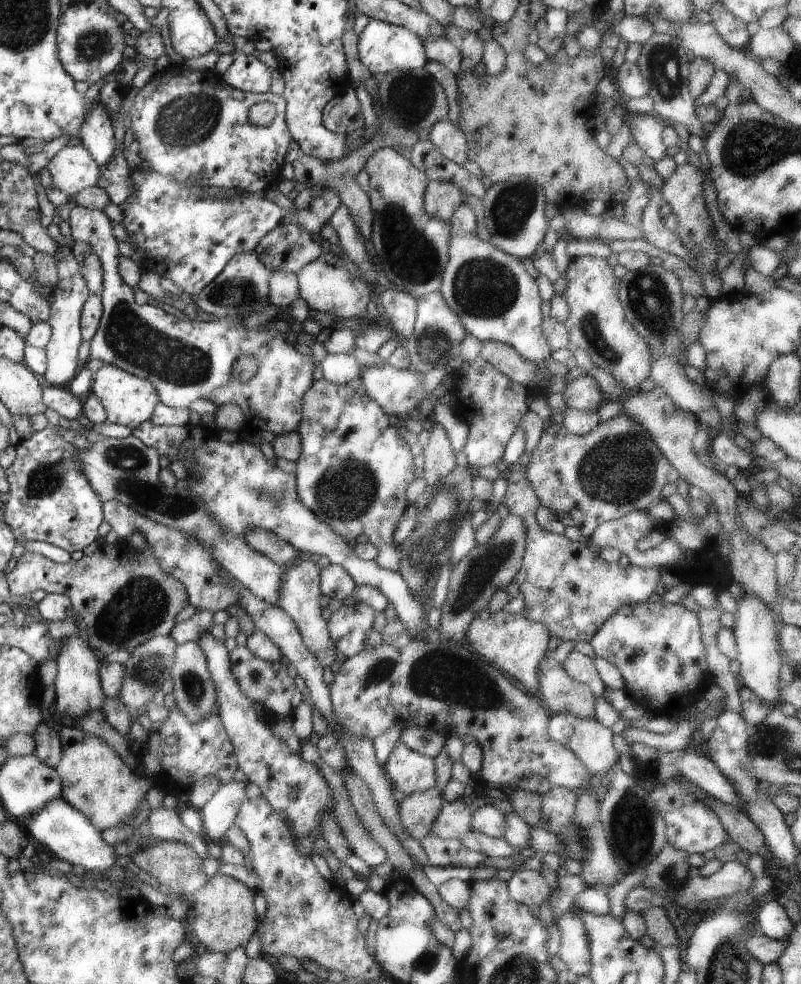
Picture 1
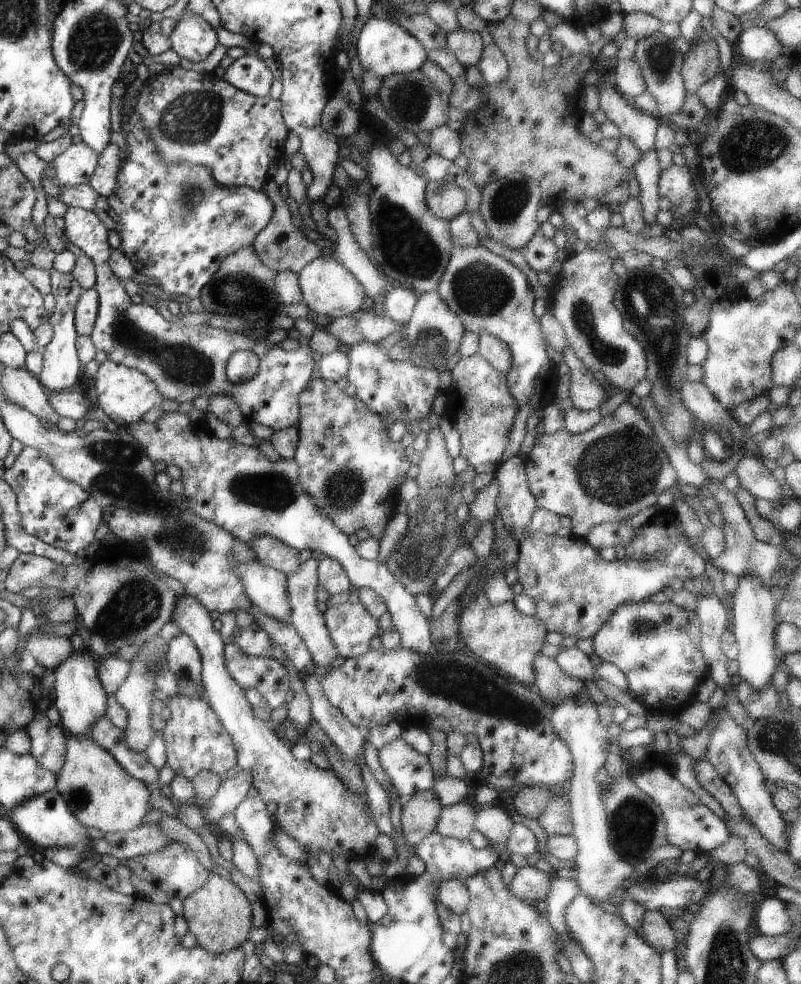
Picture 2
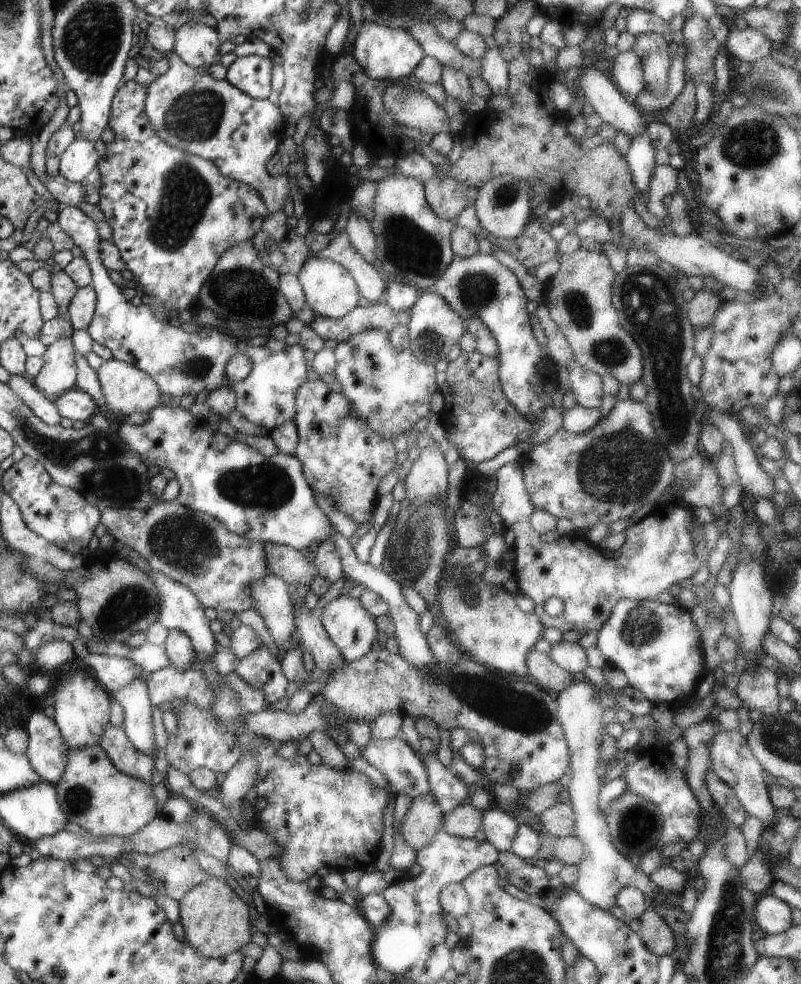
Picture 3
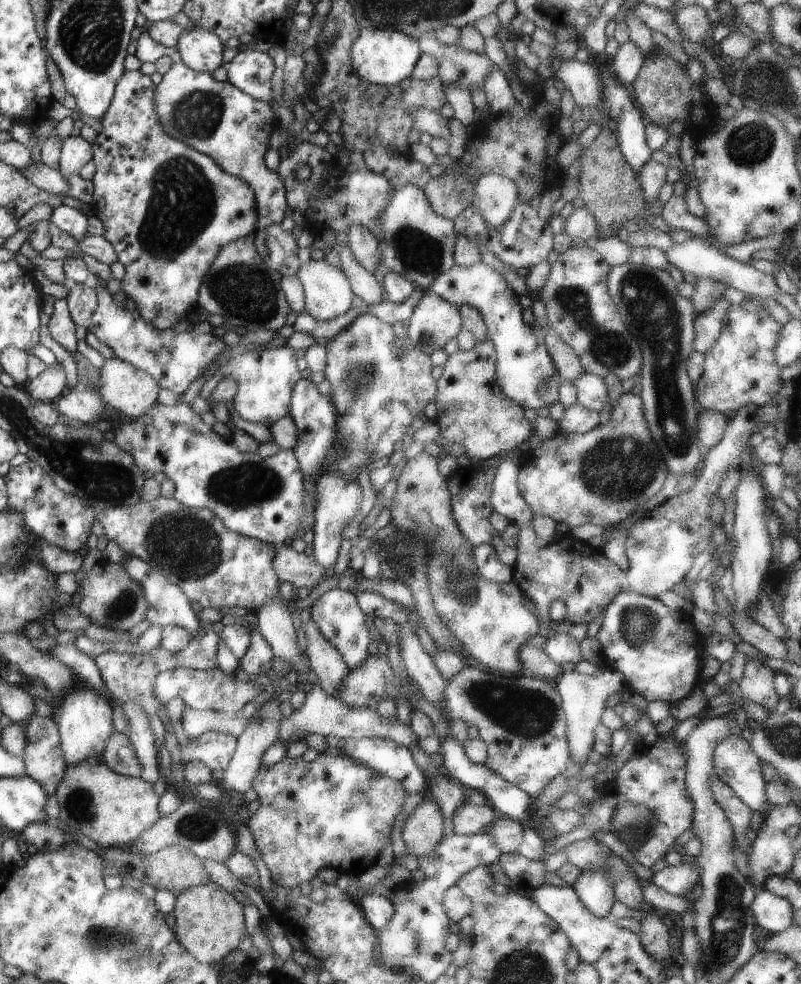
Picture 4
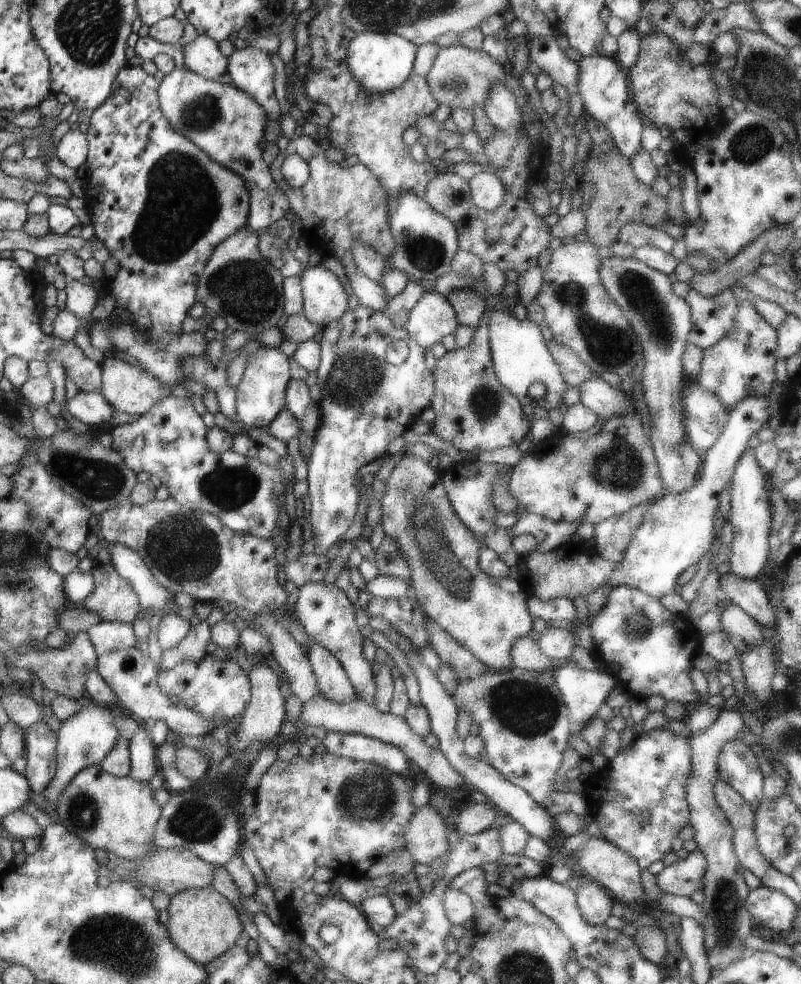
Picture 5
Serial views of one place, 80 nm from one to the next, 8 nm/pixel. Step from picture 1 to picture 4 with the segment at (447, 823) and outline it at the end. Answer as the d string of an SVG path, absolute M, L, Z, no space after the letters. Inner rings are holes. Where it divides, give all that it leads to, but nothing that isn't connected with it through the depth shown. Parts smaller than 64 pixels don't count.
M465 802L452 816L454 834L476 835L483 833L492 825L496 816L499 814L489 804L478 806Z

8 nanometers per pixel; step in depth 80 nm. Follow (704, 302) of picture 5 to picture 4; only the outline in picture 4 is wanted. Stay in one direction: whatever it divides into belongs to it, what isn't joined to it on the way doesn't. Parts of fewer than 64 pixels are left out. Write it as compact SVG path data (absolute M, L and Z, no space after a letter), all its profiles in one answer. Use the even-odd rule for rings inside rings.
M723 297L712 306L712 310L706 310L702 316L698 314L694 320L694 346L695 350L705 354L712 349L716 340L721 336L723 321L726 320L728 308L731 303Z

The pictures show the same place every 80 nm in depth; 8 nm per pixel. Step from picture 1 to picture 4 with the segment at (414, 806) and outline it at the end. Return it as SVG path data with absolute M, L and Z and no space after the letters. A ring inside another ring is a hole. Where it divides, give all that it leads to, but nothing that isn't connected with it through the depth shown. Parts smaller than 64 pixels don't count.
M424 795L402 828L406 851L416 859L428 856L445 836L444 830L443 815L438 804Z

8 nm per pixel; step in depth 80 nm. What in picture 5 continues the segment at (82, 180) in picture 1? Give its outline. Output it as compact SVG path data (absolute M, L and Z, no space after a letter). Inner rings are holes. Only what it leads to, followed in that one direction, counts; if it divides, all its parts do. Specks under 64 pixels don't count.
M69 129L58 141L56 155L62 164L77 171L89 158L87 135L79 130Z

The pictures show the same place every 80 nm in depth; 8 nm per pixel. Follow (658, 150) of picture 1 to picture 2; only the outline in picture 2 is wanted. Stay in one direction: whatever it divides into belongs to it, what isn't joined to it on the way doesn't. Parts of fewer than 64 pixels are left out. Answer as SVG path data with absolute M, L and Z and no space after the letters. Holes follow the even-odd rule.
M606 80L596 84L600 108L606 112L607 120L614 122L620 133L631 140L642 152L659 150L656 146L656 132L661 119L637 110L630 99L620 95Z

